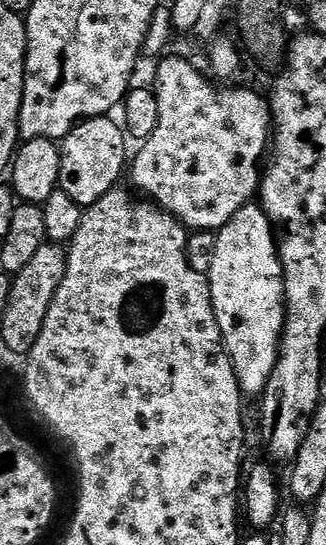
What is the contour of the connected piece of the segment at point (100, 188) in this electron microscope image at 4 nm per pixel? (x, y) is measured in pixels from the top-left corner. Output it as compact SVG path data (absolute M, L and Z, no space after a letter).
M102 115L80 121L75 128L69 130L68 135L64 137L60 144L59 191L65 192L76 204L81 206L96 204L104 195L117 187L117 185L121 183L120 171L122 171L123 168L125 171L126 168L126 156L124 160L125 133L122 131L119 123L116 125L114 121L108 119L112 118L109 118L107 115Z

